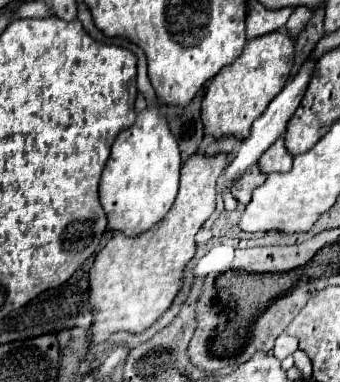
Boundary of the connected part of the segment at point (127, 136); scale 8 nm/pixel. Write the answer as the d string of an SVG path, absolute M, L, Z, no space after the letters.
M146 107L146 111L138 113L136 123L116 137L100 179L98 199L108 217L108 229L134 237L162 221L176 199L180 167L178 143L166 117L160 113L160 107Z

